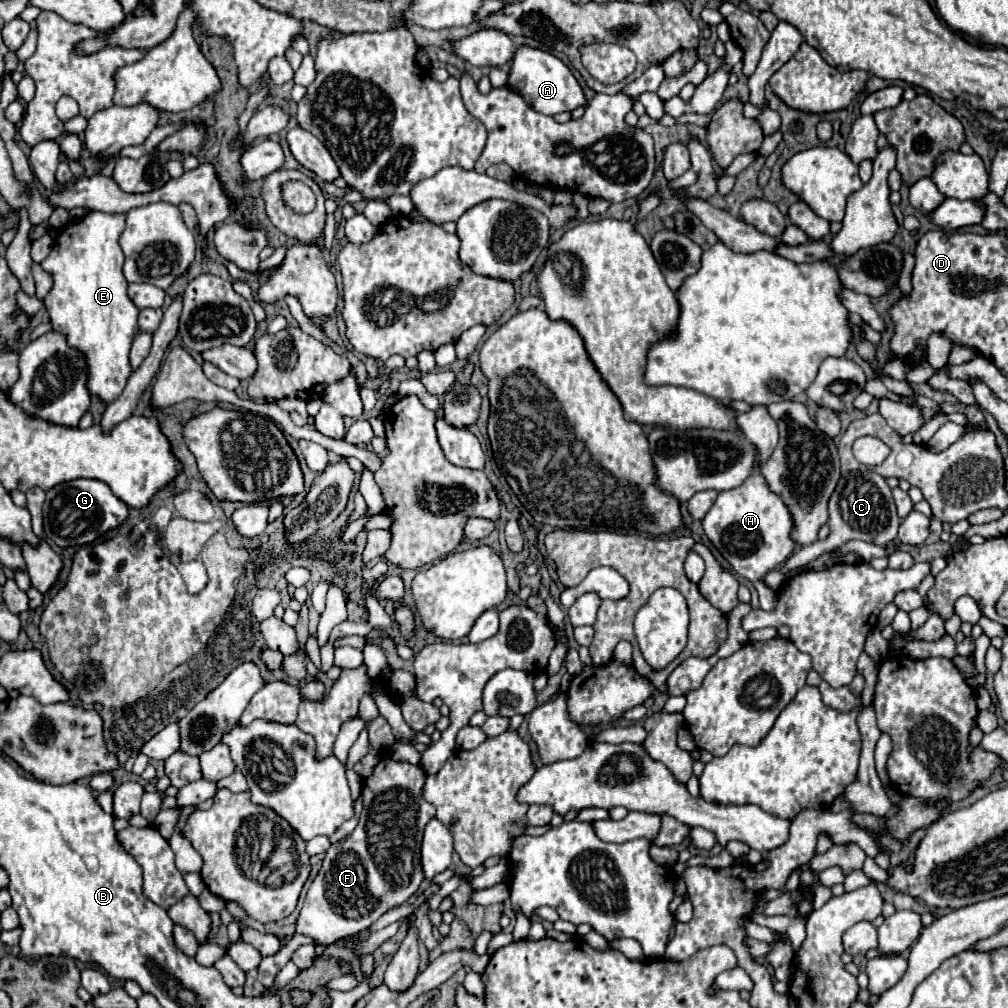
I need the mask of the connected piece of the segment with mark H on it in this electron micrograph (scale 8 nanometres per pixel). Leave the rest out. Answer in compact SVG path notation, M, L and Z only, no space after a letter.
M756 471L740 487L718 493L716 503L702 519L702 525L706 537L732 565L732 569L758 589L760 607L772 611L772 607L776 607L776 591L768 589L762 579L768 571L778 569L776 565L782 565L790 557L796 543L792 543L790 539L792 517L788 515L788 507L784 507L782 499L776 493L768 491L762 473Z

